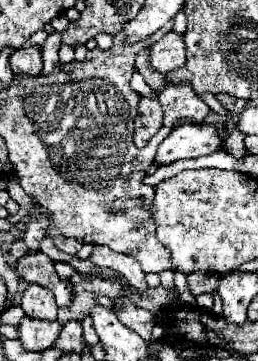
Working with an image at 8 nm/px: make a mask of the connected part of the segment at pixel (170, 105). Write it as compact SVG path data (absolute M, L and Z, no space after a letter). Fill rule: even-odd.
M185 82L171 84L169 88L165 88L159 96L159 102L165 112L165 120L163 120L165 126L175 124L175 120L179 120L179 118L191 118L195 122L203 122L207 118L207 114L211 112L209 106Z

